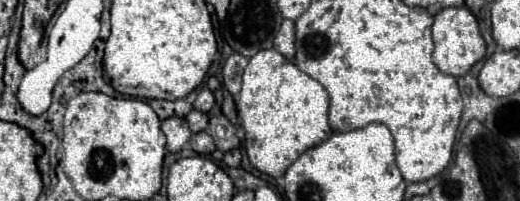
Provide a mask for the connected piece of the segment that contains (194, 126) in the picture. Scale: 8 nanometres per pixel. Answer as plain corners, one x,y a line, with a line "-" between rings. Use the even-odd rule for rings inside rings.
197,109
189,111
185,119
187,119
187,123
189,123
189,129
191,129
193,133
199,133
199,131
205,131
205,129
207,129
207,125
209,125
209,117
207,117
205,113
197,111

